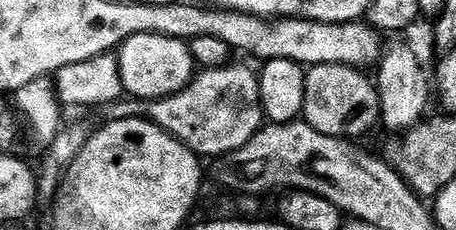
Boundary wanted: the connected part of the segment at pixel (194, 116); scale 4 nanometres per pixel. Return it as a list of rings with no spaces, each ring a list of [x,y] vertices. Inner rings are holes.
[[[236,63],[198,72],[189,86],[170,97],[120,99],[109,105],[107,112],[109,121],[122,121],[128,117],[144,117],[147,121],[154,121],[202,159],[221,159],[243,148],[267,121],[261,102],[258,70]]]

